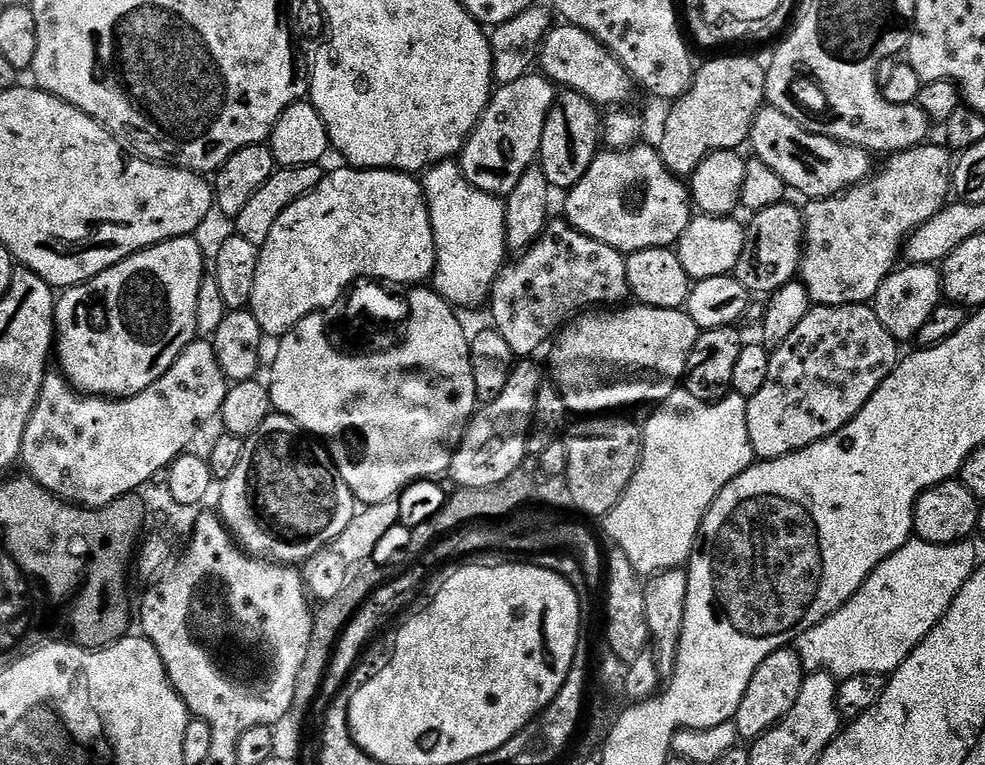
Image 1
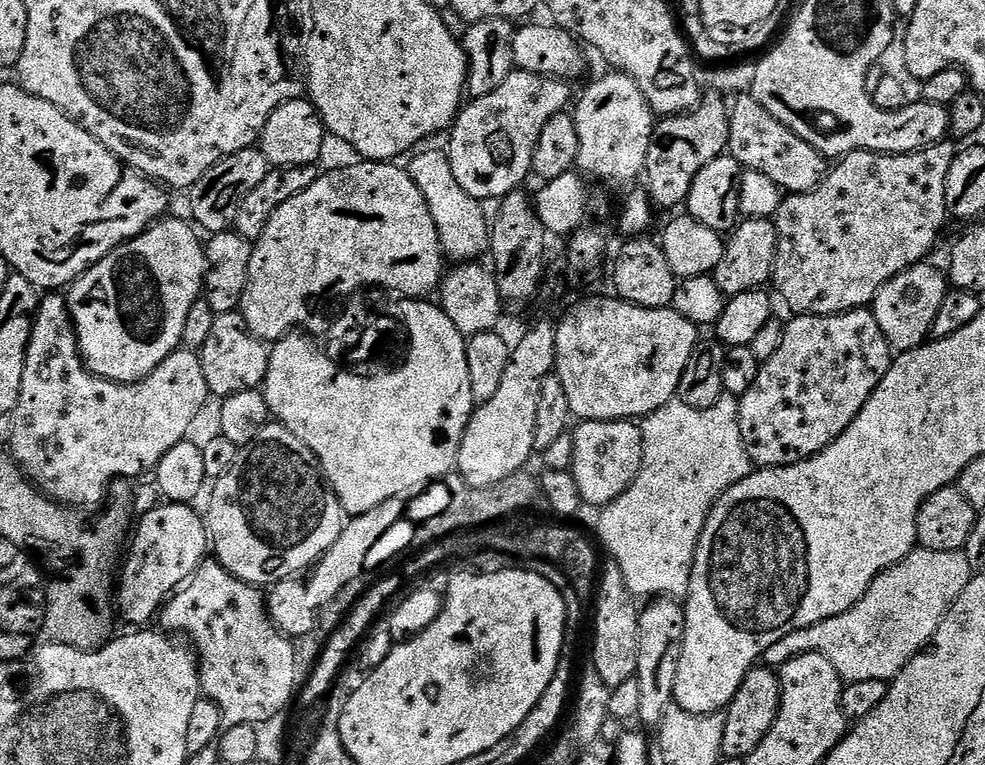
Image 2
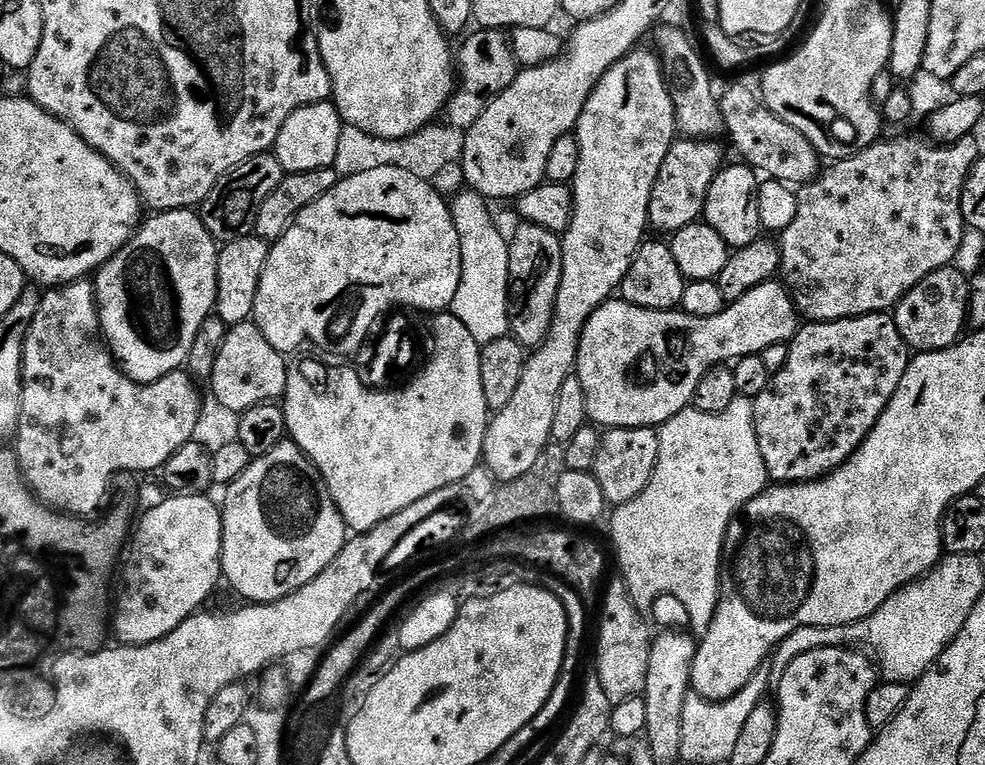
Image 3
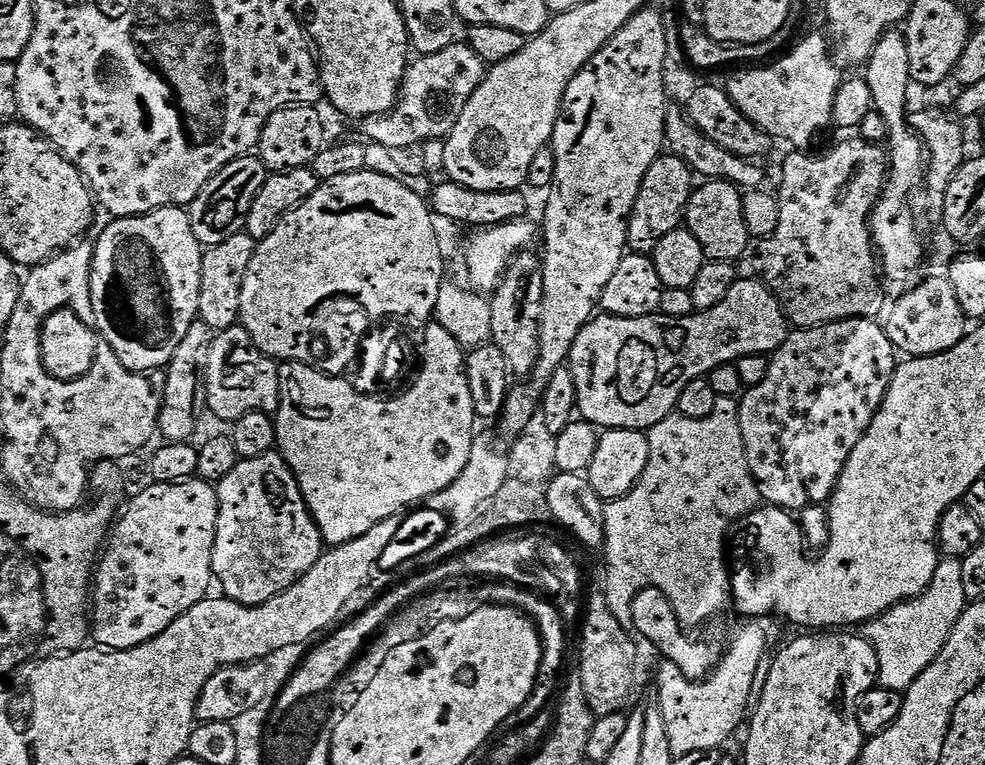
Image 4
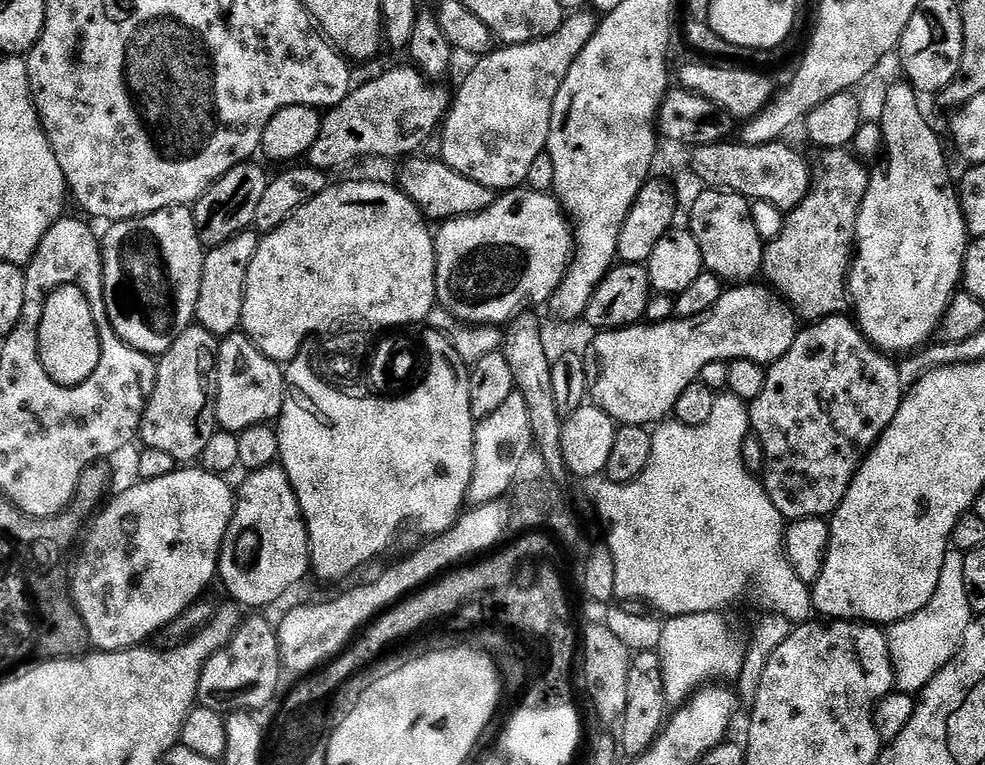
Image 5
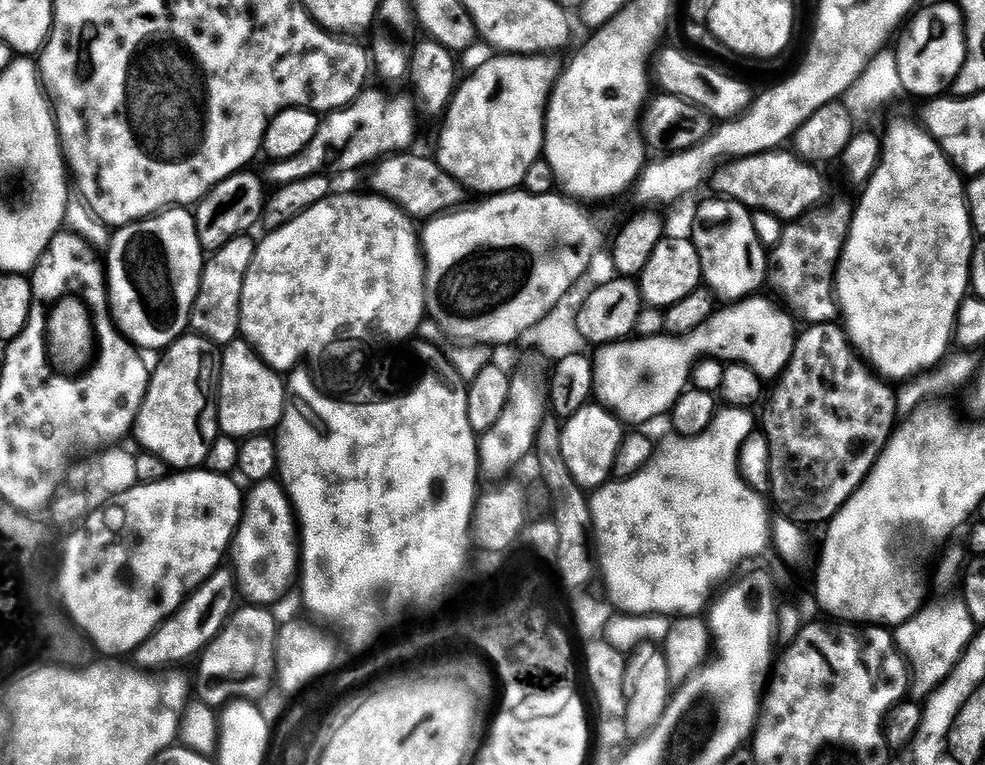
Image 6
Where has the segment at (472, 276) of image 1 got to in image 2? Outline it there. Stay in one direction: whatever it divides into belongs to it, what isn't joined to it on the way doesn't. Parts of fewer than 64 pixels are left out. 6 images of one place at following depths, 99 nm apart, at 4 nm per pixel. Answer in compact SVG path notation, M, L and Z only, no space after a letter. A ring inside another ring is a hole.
M419 151L416 154L418 156L413 155L407 161L409 164L406 164L406 171L412 176L418 190L422 190L430 206L434 226L440 235L441 249L449 261L454 260L452 262L479 261L479 256L483 252L485 255L490 248L490 220L489 217L484 217L485 205L470 194L466 194L462 186L458 186L458 178L454 178L454 170L443 151L424 151Z

